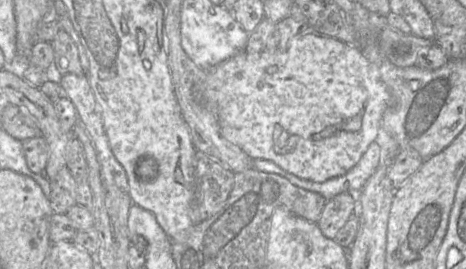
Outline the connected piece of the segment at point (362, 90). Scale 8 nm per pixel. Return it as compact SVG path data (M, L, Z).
M314 33L297 35L285 49L248 55L242 50L207 71L207 96L216 102L222 135L251 159L266 159L314 182L346 174L378 136L390 93L376 68L354 46Z

